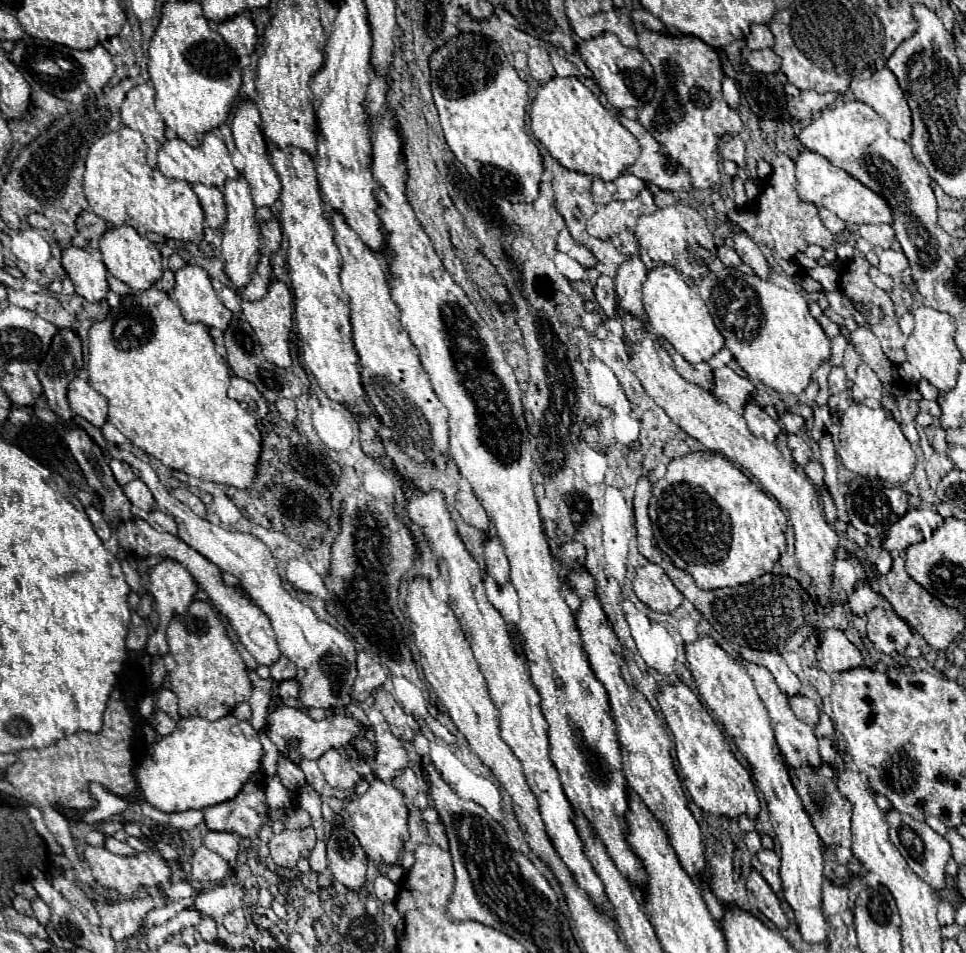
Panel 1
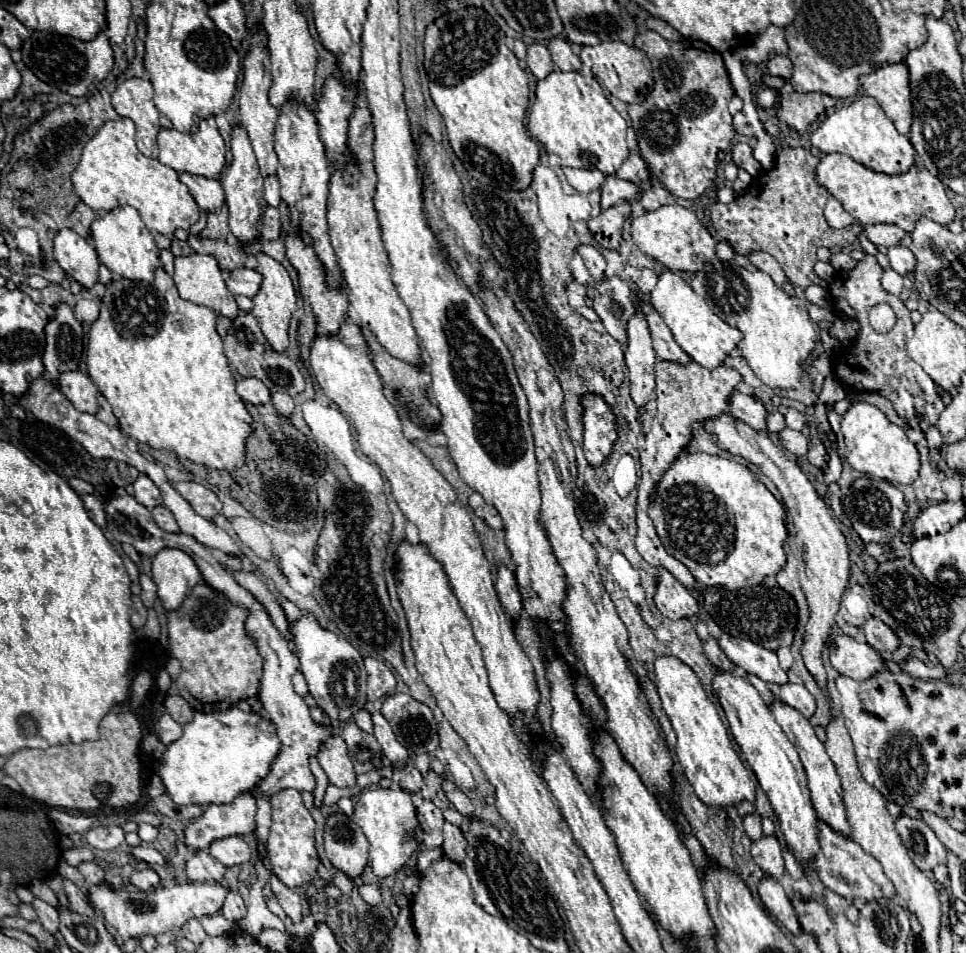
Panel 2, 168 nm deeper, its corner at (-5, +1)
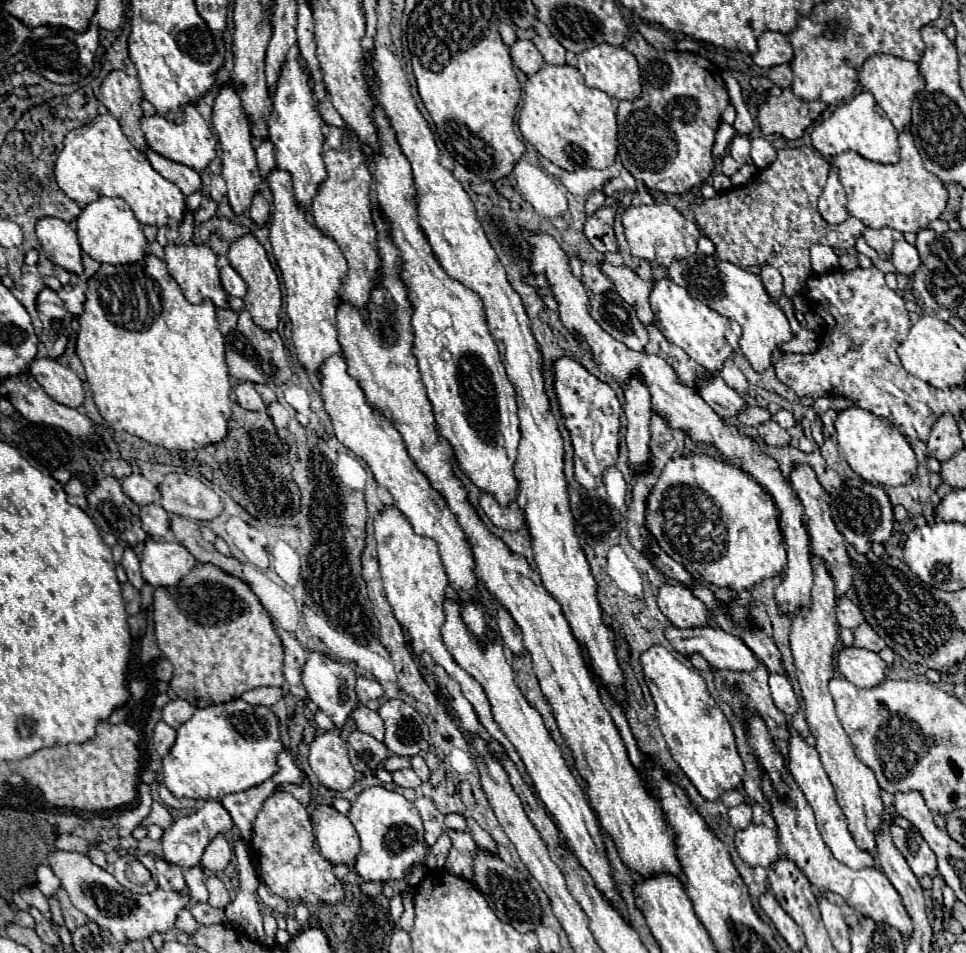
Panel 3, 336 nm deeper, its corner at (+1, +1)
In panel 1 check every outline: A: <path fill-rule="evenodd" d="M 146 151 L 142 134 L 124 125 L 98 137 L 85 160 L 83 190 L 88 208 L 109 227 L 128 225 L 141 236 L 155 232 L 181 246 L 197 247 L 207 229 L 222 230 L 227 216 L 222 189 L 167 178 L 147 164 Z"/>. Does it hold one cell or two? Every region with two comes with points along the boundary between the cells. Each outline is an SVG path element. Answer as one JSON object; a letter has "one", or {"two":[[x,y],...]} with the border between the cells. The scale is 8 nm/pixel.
{"A":{"two":[[192,185],[192,189],[200,203],[207,228]]}}

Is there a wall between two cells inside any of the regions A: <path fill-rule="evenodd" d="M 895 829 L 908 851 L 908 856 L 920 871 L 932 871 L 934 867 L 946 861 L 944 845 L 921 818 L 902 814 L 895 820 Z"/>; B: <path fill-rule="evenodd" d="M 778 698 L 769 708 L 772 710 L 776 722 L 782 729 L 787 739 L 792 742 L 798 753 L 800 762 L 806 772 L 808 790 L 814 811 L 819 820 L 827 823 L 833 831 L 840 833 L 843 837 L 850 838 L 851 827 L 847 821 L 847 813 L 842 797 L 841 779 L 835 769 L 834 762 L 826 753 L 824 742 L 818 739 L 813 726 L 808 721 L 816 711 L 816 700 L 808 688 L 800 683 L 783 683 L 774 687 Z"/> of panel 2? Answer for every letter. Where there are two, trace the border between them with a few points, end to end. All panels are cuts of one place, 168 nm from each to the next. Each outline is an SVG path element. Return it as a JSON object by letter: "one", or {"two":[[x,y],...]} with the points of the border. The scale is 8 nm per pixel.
{"A":"one","B":{"two":[[778,700],[799,710],[807,718]]}}

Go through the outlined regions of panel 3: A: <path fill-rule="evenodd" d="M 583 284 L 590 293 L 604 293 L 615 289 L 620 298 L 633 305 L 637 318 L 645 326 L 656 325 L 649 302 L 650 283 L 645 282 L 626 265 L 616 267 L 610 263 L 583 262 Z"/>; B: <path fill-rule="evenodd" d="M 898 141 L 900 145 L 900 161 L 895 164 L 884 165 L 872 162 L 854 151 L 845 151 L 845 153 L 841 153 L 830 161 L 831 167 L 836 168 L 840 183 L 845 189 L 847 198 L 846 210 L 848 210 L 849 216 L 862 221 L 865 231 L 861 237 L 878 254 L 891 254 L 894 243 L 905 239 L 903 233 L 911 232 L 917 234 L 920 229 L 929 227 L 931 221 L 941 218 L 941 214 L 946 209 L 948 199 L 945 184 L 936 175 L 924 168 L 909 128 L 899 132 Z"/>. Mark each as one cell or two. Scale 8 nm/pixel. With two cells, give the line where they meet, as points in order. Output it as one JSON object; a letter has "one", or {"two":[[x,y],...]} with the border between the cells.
{"A":{"two":[[600,264],[599,268],[609,278],[613,288]]},"B":{"two":[[865,228],[867,226],[872,228],[887,226],[898,230],[902,234]]}}

